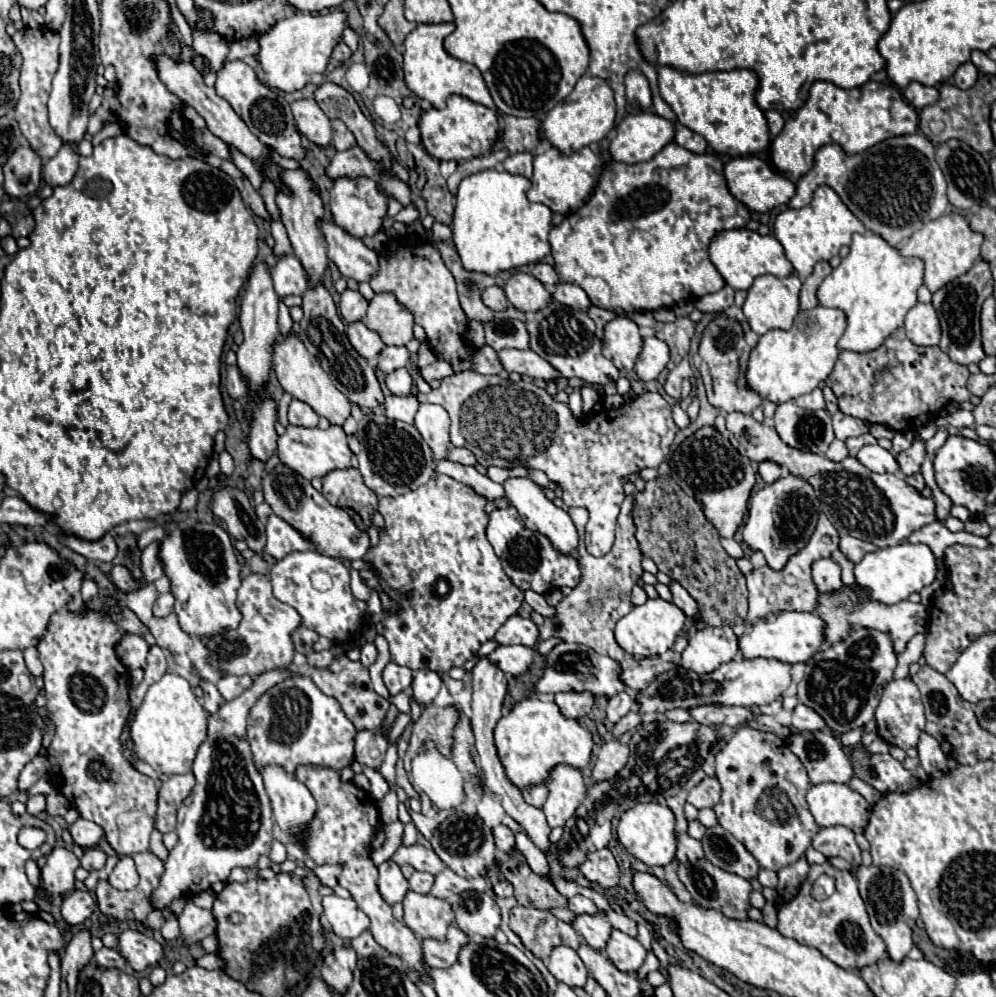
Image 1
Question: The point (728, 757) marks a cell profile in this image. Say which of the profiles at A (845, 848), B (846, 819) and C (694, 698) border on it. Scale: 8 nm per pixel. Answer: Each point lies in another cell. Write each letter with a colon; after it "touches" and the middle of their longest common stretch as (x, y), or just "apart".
A: touches (815, 836)
B: touches (809, 808)
C: apart

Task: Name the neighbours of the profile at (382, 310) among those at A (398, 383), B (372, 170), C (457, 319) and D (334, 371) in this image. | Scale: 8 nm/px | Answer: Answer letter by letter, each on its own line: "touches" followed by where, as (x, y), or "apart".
A: apart
B: apart
C: touches (400, 303)
D: apart

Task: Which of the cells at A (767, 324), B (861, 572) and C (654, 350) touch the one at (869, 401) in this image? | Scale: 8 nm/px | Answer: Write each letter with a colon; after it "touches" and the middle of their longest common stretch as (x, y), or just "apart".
A: apart
B: apart
C: apart

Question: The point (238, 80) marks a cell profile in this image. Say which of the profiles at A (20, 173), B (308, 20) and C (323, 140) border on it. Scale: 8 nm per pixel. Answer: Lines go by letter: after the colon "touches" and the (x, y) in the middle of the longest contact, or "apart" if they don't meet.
A: apart
B: touches (265, 84)
C: touches (294, 119)

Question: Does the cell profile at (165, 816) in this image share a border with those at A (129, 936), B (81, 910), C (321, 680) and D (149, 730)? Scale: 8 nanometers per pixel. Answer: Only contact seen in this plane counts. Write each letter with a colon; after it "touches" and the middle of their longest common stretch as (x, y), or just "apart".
A: apart
B: apart
C: apart
D: touches (177, 774)

